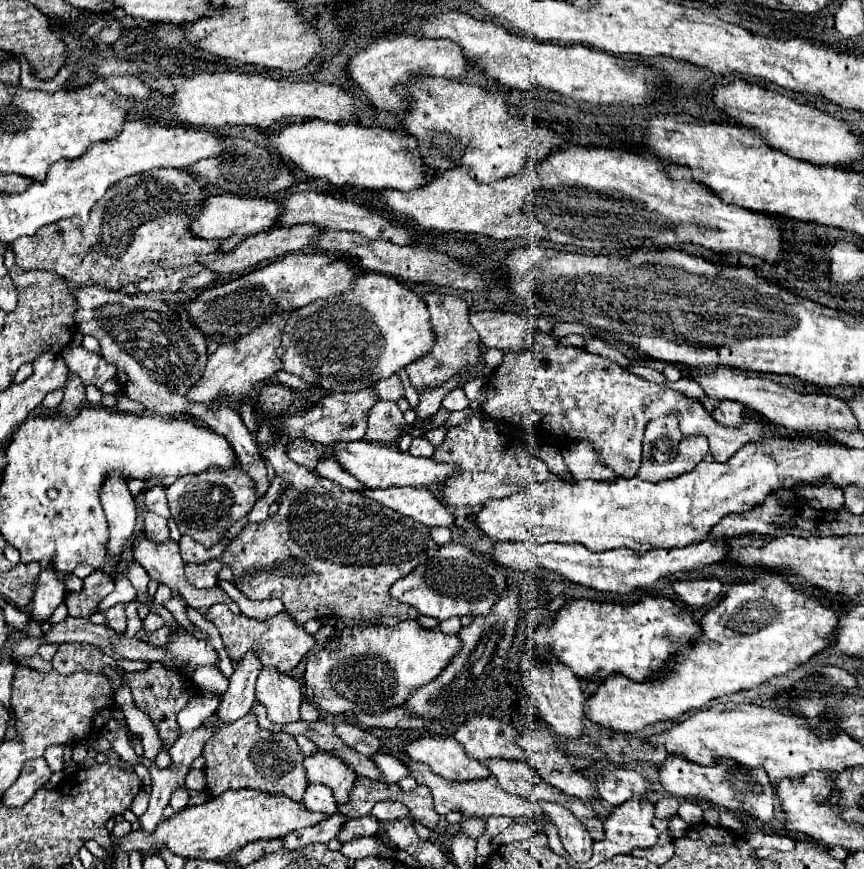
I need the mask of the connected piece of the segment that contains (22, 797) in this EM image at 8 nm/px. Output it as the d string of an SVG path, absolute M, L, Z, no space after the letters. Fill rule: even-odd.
M42 757L28 761L22 767L20 777L14 781L14 785L6 789L6 793L2 797L4 807L22 807L40 787L44 787L48 783L50 775L52 773Z

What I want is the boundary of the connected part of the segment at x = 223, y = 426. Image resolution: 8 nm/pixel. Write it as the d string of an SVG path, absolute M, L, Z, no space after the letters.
M76 287L70 289L78 309L74 311L74 325L82 335L94 335L100 343L102 357L116 365L118 385L134 401L140 401L148 411L162 417L174 415L192 415L202 419L212 431L226 437L232 445L240 467L256 479L256 493L262 497L270 483L266 479L266 465L254 441L254 435L246 429L240 415L232 407L212 405L202 407L198 403L188 403L184 399L186 391L198 381L206 365L206 339L200 335L186 317L172 309L164 299L150 297L148 293L126 295L114 293L102 287Z

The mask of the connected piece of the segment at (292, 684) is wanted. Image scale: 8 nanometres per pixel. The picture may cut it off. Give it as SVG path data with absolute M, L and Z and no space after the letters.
M266 667L260 671L258 681L256 681L256 699L268 709L268 719L272 723L292 723L298 721L300 715L300 703L302 703L302 691L300 691L300 683L284 673L278 673L274 667Z

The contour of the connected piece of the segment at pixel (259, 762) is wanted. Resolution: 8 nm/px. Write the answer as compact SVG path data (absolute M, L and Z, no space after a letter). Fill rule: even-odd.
M252 713L244 715L232 725L220 727L204 745L202 755L206 757L204 773L208 781L208 793L212 797L218 797L228 789L256 789L266 791L268 795L286 795L298 803L304 799L304 759L296 739L286 733L270 733L260 729Z

